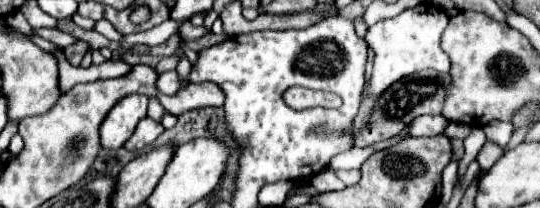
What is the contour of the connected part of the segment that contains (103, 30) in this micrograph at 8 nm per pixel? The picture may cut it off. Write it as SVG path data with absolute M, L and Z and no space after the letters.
M100 20L100 22L96 22L96 24L94 24L94 30L98 30L100 34L104 34L112 44L120 44L120 38L122 38L122 36L118 36L118 34L116 34L116 30L112 30L112 28L110 28L110 22Z

